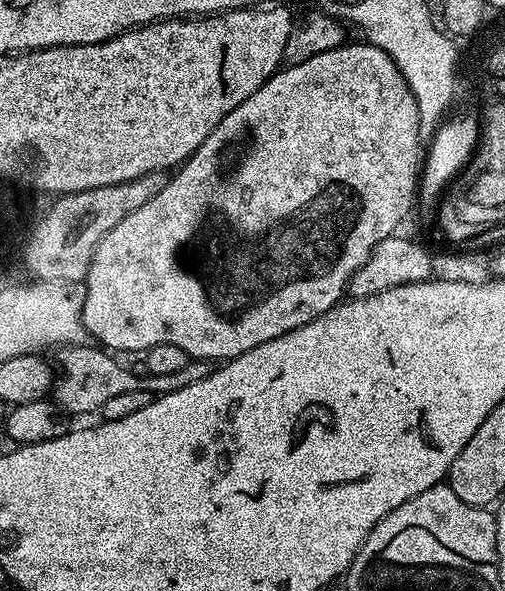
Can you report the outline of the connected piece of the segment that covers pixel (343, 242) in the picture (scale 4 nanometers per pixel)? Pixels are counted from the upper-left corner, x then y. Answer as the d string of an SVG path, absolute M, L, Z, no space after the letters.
M362 40L350 42L348 41L342 46L333 48L329 52L321 52L321 56L313 56L301 64L284 65L276 70L271 75L270 80L265 84L261 84L261 88L257 88L257 92L253 92L253 96L249 96L249 100L237 104L237 108L233 108L233 112L229 112L229 116L225 116L225 120L221 120L221 124L217 124L217 128L213 128L213 132L209 132L206 140L191 153L190 158L186 162L182 163L168 177L165 188L161 188L161 192L157 192L157 196L153 196L153 200L149 200L149 204L137 208L137 212L129 212L129 216L125 216L125 220L121 220L121 224L117 224L117 228L113 228L113 232L109 232L104 236L99 247L95 249L95 255L85 279L87 291L85 292L85 304L83 305L83 323L87 333L100 347L123 355L135 354L138 350L139 353L146 352L157 344L173 344L177 348L181 348L181 352L185 352L188 359L219 364L228 358L236 358L245 352L249 352L249 348L257 348L257 344L265 344L265 340L277 340L277 336L285 336L285 332L293 332L293 328L301 328L301 324L309 324L309 320L317 320L317 316L329 312L334 306L338 306L340 302L344 301L347 294L347 286L351 283L351 278L357 272L357 268L361 268L361 264L365 264L365 260L369 260L373 248L377 244L381 244L381 240L392 237L398 231L395 229L406 220L411 206L413 210L413 207L416 205L416 193L421 169L419 109L417 108L415 97L405 80L405 76L401 76L397 64L393 64L391 57L385 52L381 52L381 48L371 46Z

